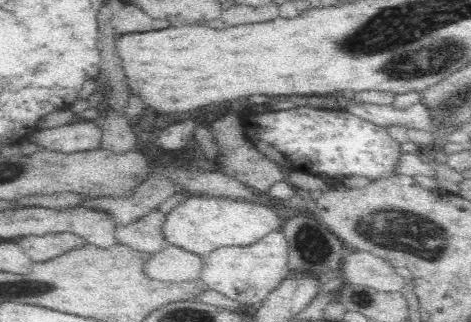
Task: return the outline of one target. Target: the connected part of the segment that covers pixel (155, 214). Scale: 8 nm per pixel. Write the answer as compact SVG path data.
M157 208L149 211L127 226L116 226L115 236L119 243L141 250L141 252L159 252L167 246L162 224L166 214Z

